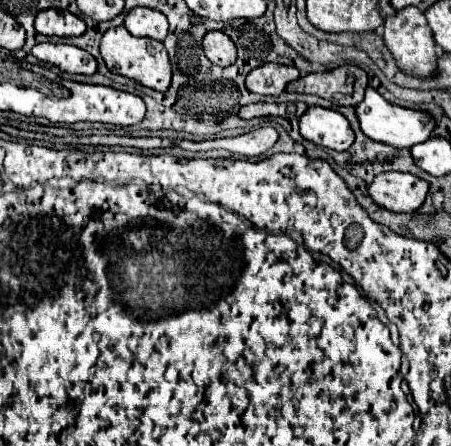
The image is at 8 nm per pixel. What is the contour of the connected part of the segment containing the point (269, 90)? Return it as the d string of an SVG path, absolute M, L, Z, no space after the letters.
M262 64L254 68L248 78L246 86L250 92L260 94L260 96L280 96L288 82L298 80L300 74L294 66L284 66L284 64Z

